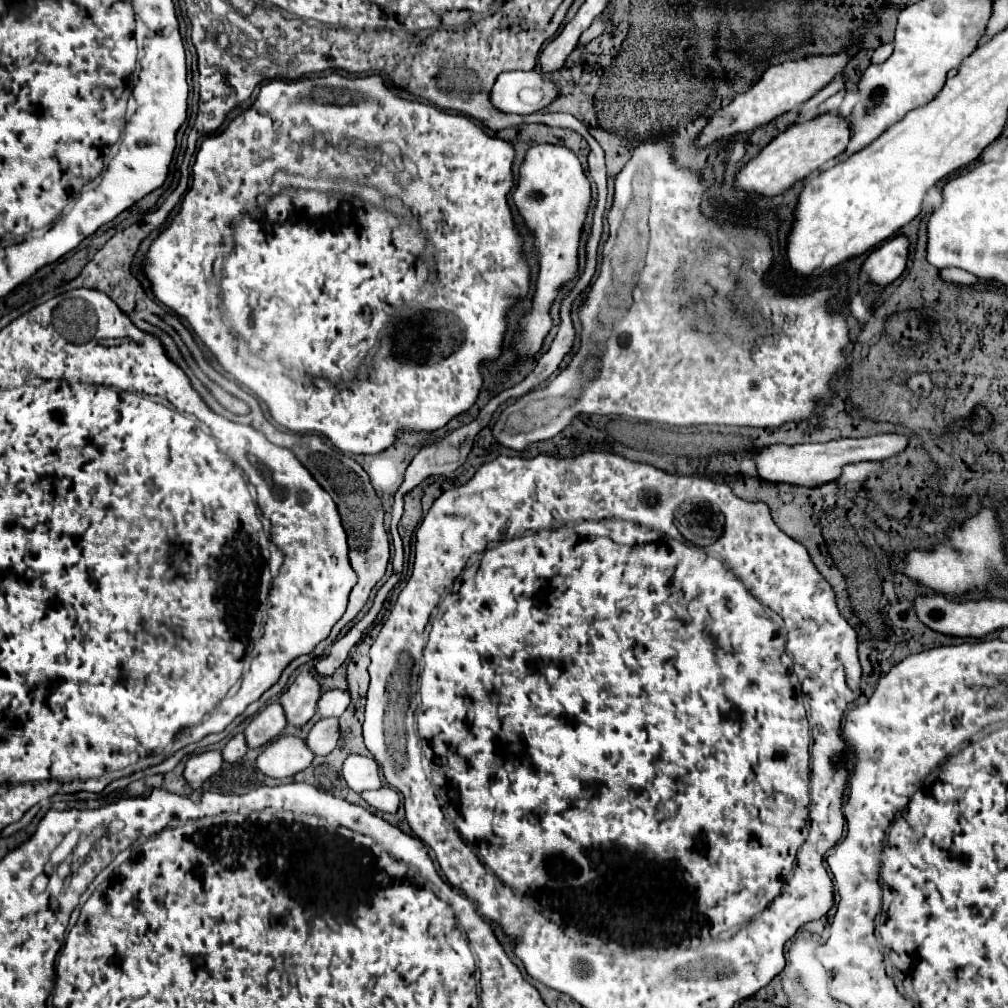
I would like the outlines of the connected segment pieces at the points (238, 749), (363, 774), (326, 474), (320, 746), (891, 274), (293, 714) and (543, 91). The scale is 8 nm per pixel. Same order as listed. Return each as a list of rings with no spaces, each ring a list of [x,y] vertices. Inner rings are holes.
[[[238,733],[236,737],[232,737],[226,747],[222,749],[222,759],[228,761],[228,763],[236,763],[238,759],[242,759],[242,755],[248,751],[246,743],[244,743],[244,735]]]
[[[350,755],[344,761],[344,769],[342,775],[348,783],[348,787],[356,793],[362,791],[370,791],[370,789],[380,789],[382,787],[382,777],[378,771],[378,765],[374,759],[370,757],[362,757],[362,755]]]
[[[144,299],[144,301],[146,301],[146,307],[148,307],[148,309],[154,309],[168,325],[172,325],[172,327],[180,333],[180,337],[184,339],[184,343],[190,347],[194,359],[198,361],[200,369],[202,369],[206,375],[210,375],[210,379],[214,379],[214,381],[220,383],[226,391],[230,391],[232,395],[244,399],[244,401],[250,405],[252,411],[250,411],[248,415],[244,415],[242,419],[232,419],[232,421],[248,423],[248,425],[256,427],[258,431],[262,431],[270,443],[290,449],[290,451],[298,457],[298,461],[314,475],[314,479],[332,495],[332,499],[334,499],[336,505],[338,505],[338,511],[340,511],[340,517],[342,517],[342,525],[346,527],[346,535],[348,535],[350,563],[352,563],[352,567],[354,567],[356,573],[358,573],[358,583],[354,585],[354,589],[352,589],[352,593],[350,593],[350,601],[348,601],[348,609],[346,609],[344,617],[334,625],[332,635],[330,635],[324,643],[318,645],[316,657],[320,657],[320,655],[324,653],[324,649],[326,649],[328,645],[332,645],[332,641],[338,637],[338,633],[342,631],[342,627],[344,627],[346,623],[350,623],[350,621],[362,611],[362,607],[366,605],[366,601],[368,601],[368,597],[370,597],[372,587],[376,587],[376,583],[378,583],[378,581],[384,577],[384,573],[386,573],[390,549],[388,549],[388,535],[386,535],[386,529],[384,529],[384,507],[382,507],[380,499],[376,497],[376,493],[374,493],[374,489],[372,489],[372,485],[370,485],[370,479],[368,479],[366,471],[364,471],[350,455],[338,451],[334,445],[328,445],[328,443],[322,441],[318,435],[312,435],[312,433],[300,435],[300,433],[290,433],[290,431],[286,431],[286,429],[276,429],[272,423],[268,423],[268,419],[264,417],[264,413],[262,413],[262,409],[260,409],[258,399],[256,399],[252,393],[244,391],[244,389],[240,387],[240,383],[236,383],[236,381],[232,381],[232,379],[220,375],[220,373],[206,361],[204,353],[202,353],[202,349],[196,345],[192,333],[180,323],[178,317],[168,315],[164,309],[160,309],[158,305],[154,305],[154,301],[150,301],[150,299]]]
[[[320,719],[308,733],[306,743],[314,755],[328,755],[338,741],[338,719]]]
[[[892,237],[868,255],[868,259],[862,265],[862,273],[866,273],[868,283],[884,289],[902,275],[902,271],[906,269],[906,257],[908,257],[908,239]]]
[[[300,673],[296,681],[280,695],[280,705],[290,725],[304,725],[316,713],[316,701],[320,697],[318,683],[310,673]]]
[[[510,71],[500,73],[492,91],[490,103],[500,113],[528,115],[542,111],[556,97],[556,87],[542,73]]]

